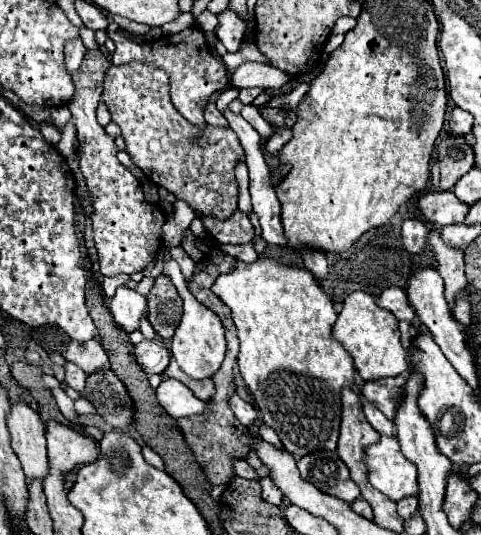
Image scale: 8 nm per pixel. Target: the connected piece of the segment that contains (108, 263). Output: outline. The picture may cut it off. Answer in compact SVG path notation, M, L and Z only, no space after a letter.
M100 49L88 51L80 69L72 73L76 93L68 103L68 109L78 129L76 151L80 155L80 171L92 199L90 219L102 277L112 277L120 273L132 275L158 259L158 249L162 247L162 225L166 223L166 215L162 213L162 209L146 201L140 181L116 159L118 149L114 145L114 137L110 137L96 121L96 105L102 95L102 79L108 67L110 63Z

